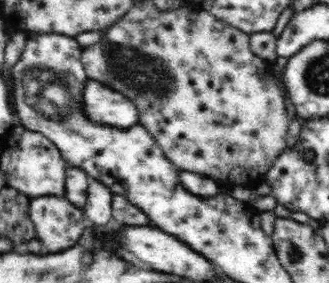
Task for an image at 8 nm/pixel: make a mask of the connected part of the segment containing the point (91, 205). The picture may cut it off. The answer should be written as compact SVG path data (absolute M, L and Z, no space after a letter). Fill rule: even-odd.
M88 177L87 201L82 208L87 223L105 225L112 219L113 193L108 186Z

